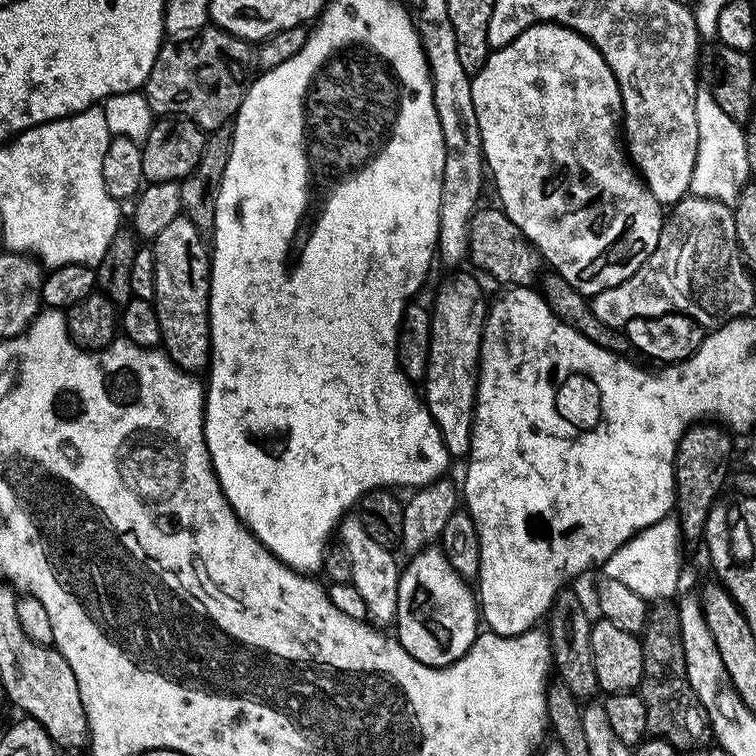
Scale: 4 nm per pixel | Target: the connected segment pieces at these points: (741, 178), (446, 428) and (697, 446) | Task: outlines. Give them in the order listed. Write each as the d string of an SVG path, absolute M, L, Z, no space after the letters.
M701 87L697 91L696 103L702 114L698 115L698 154L694 162L694 174L690 178L691 195L731 206L750 180L744 129L741 121L730 118L730 114L726 114L722 106L714 102L708 87Z
M465 270L457 271L436 292L436 305L431 305L432 341L428 355L428 373L422 381L422 400L442 434L449 457L467 457L472 441L472 418L476 414L476 385L480 375L480 344L484 340L484 323L488 320L489 301L484 301L480 284Z
M696 422L679 433L676 441L674 482L676 506L674 515L680 523L680 538L685 549L701 547L710 510L721 499L724 483L729 483L728 463L732 460L732 440L729 429L716 422Z

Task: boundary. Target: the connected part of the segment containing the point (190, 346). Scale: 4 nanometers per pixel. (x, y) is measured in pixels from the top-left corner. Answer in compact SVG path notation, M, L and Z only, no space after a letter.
M181 215L162 226L150 247L156 259L154 303L158 326L162 326L160 342L163 351L183 372L203 373L212 358L212 333L208 327L208 286L212 266L205 233L198 231L190 218Z

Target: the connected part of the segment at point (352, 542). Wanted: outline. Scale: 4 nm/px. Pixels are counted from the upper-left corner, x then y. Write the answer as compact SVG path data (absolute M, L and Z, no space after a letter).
M349 514L338 525L338 540L343 544L346 554L350 554L352 567L351 587L362 594L362 602L366 602L367 619L376 626L395 625L398 610L398 582L401 565L396 564L393 549L382 546L366 534L366 526L362 526L359 515Z

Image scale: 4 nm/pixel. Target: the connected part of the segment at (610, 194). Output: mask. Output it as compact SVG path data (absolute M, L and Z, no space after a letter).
M545 22L530 26L514 42L506 46L489 51L482 70L478 70L472 76L472 97L474 98L474 110L478 114L478 130L482 130L482 146L484 147L484 163L490 173L490 180L496 183L496 192L500 195L499 207L504 213L526 234L526 238L540 252L545 261L548 260L551 271L559 272L574 290L578 290L583 296L589 298L597 296L602 290L618 286L626 282L650 258L654 246L658 246L658 234L662 230L666 219L662 211L662 205L654 198L654 194L644 183L639 171L634 167L622 140L622 124L618 117L623 113L620 87L602 54L595 50L589 50L588 39L580 36L573 28L569 28L560 22Z

